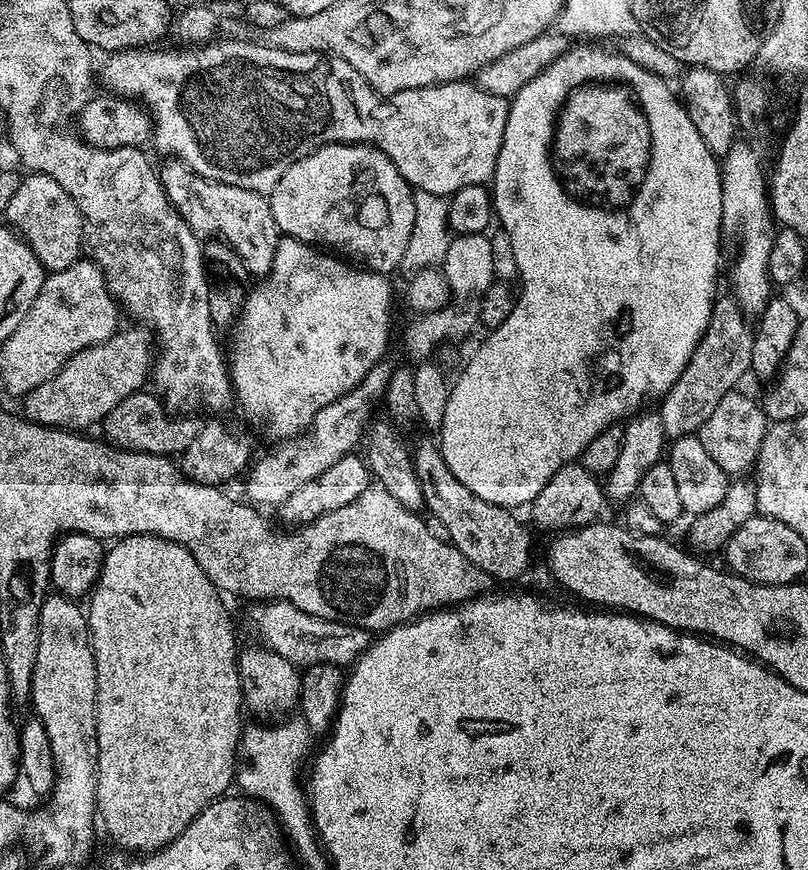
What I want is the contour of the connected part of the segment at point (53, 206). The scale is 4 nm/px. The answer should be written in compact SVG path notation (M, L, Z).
M28 174L21 179L6 217L13 232L17 232L34 250L45 273L66 270L75 260L81 259L84 246L84 219L70 194L49 176Z

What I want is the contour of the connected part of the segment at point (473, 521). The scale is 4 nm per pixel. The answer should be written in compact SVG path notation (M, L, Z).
M422 439L413 447L415 470L423 486L427 511L444 526L445 535L460 553L478 566L489 579L510 582L522 577L532 562L532 538L517 516L509 509L478 498L472 490L454 477L442 458L439 445L432 439Z

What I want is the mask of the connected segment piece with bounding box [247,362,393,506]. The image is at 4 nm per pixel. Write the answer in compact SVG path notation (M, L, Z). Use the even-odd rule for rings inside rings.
M384 362L377 364L353 392L347 392L345 396L338 397L334 402L330 402L330 406L322 406L322 410L318 410L318 414L312 419L312 426L307 435L293 436L291 440L277 443L273 447L276 448L273 452L266 453L257 464L255 461L251 465L247 473L247 476L249 475L247 499L253 505L279 506L290 498L290 494L294 494L294 490L306 486L306 482L330 470L330 466L334 466L338 458L355 453L359 449L356 448L359 444L361 447L366 429L373 419L372 411L375 410L376 403L380 404L385 399L388 380L393 371L386 365L387 363Z

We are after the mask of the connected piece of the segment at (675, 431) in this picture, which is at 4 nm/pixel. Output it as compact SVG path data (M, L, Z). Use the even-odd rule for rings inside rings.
M721 295L712 306L712 317L690 358L686 362L686 370L678 374L678 382L665 394L663 400L659 401L658 414L662 418L662 430L669 441L677 440L683 436L695 436L699 433L700 427L714 414L718 402L726 398L726 394L737 387L736 384L745 375L749 375L752 367L752 334L754 328L749 317L740 309L740 303L731 295Z

